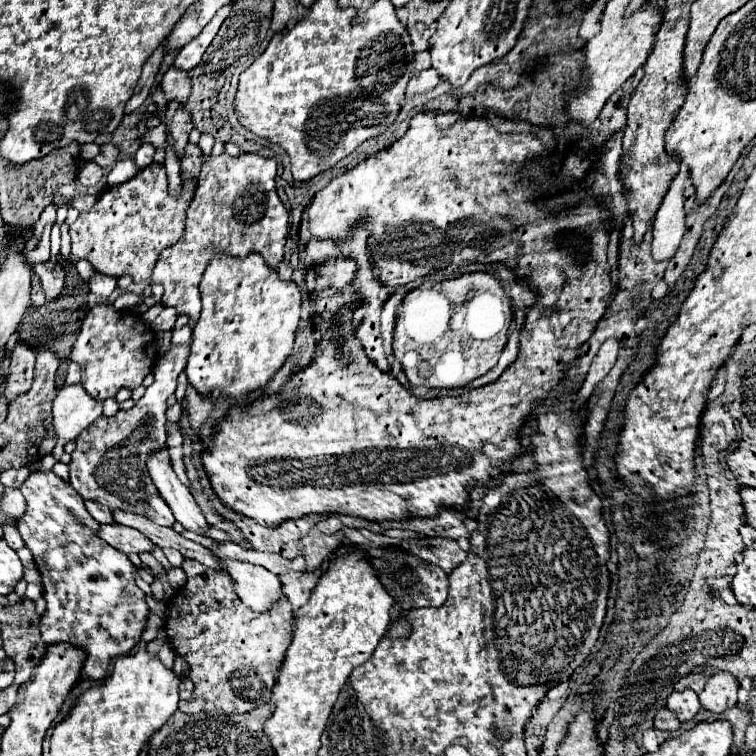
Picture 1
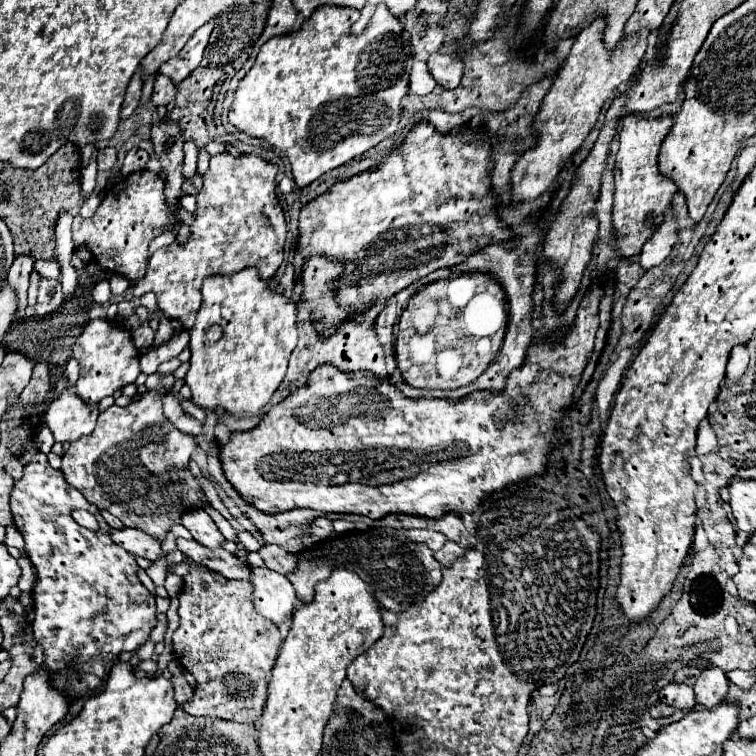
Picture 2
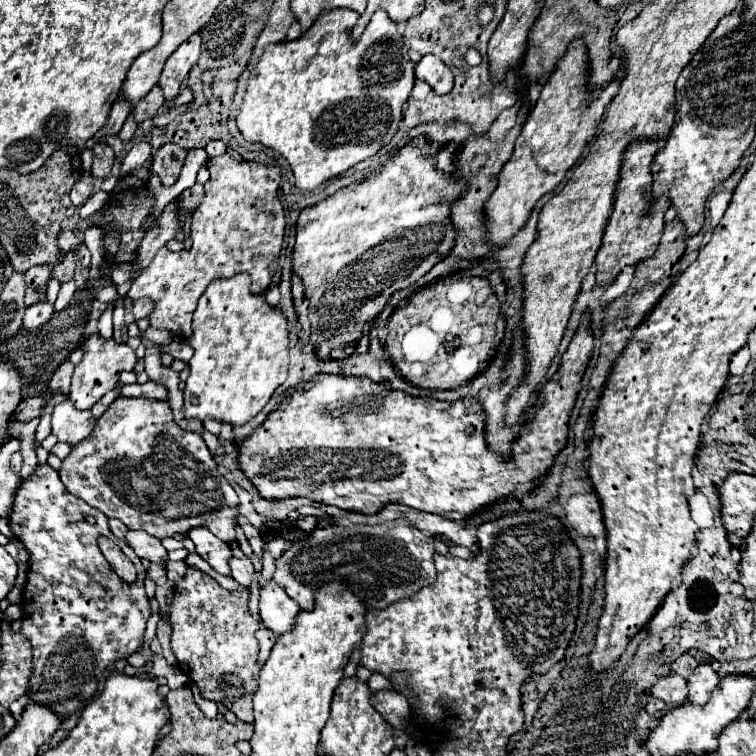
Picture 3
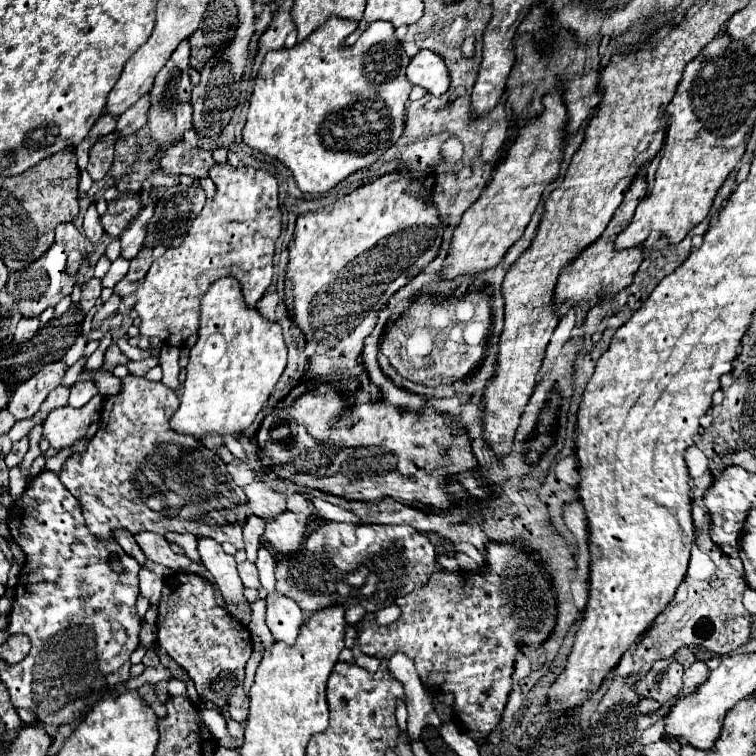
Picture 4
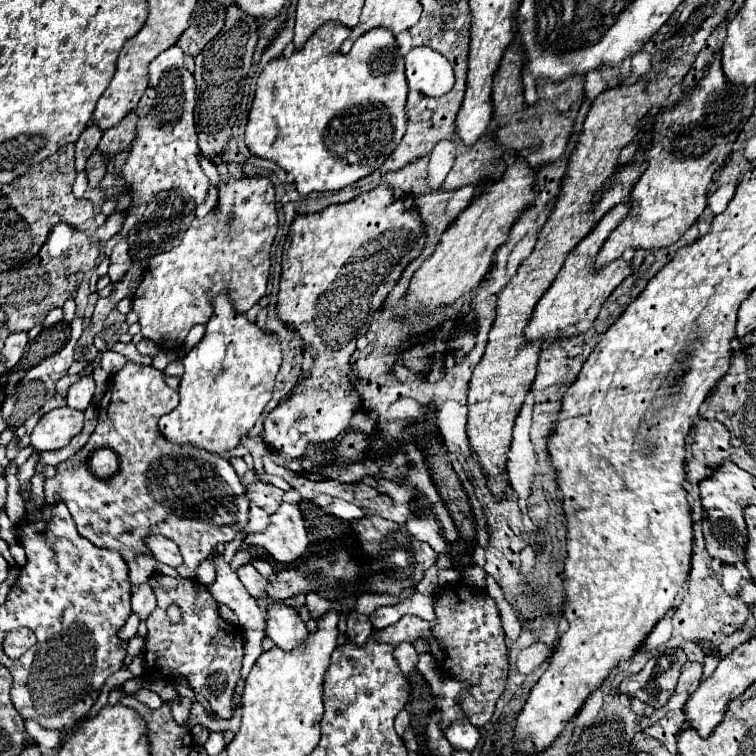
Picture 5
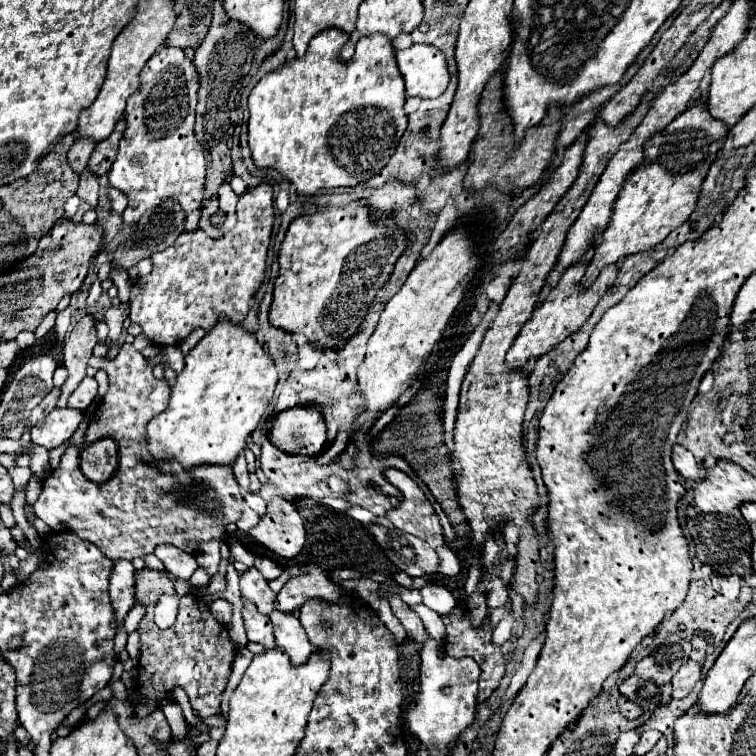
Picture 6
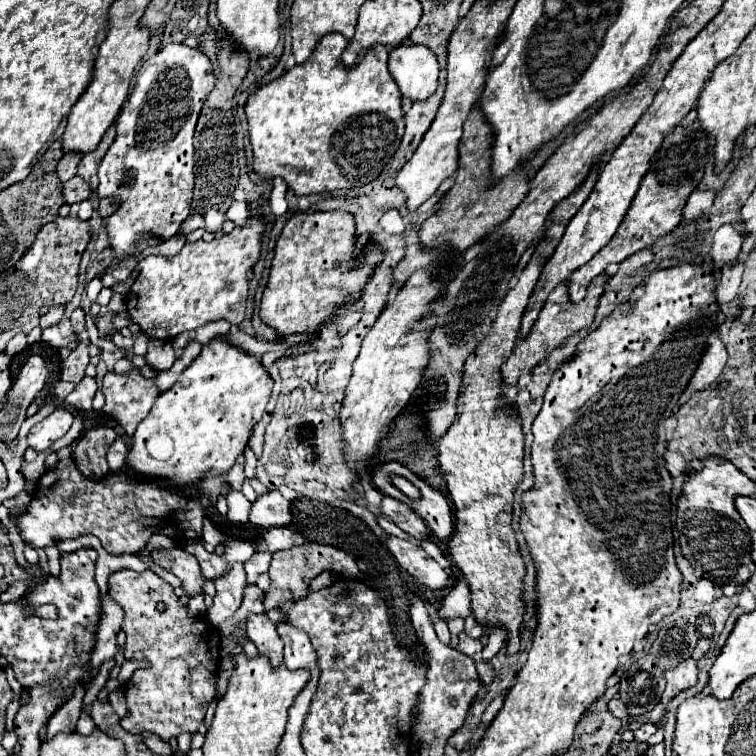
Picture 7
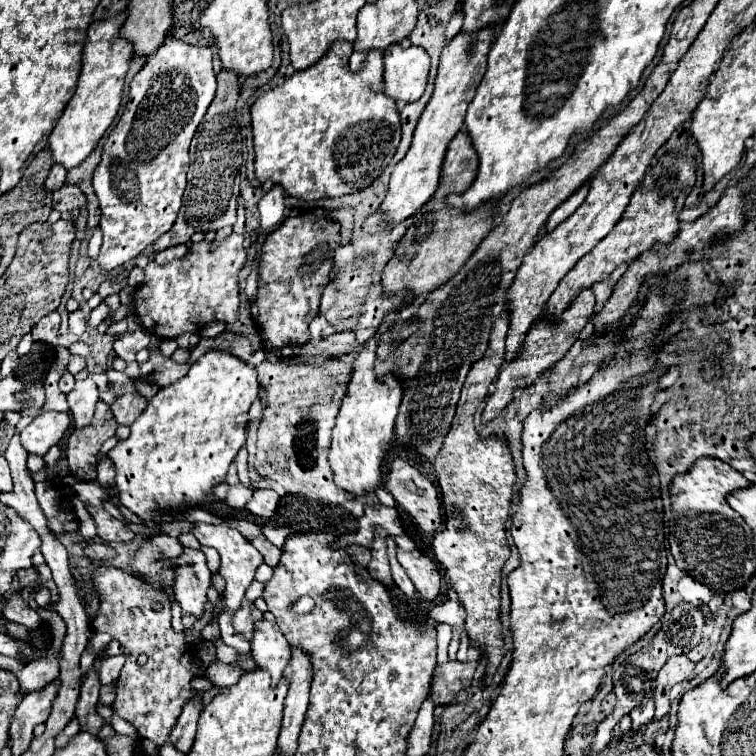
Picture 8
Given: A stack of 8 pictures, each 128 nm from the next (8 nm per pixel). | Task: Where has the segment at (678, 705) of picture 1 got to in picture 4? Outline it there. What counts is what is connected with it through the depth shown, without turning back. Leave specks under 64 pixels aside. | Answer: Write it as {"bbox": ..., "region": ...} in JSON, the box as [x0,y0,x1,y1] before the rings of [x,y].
{"bbox":[634,658,684,704],"region":[[[664,658],[654,662],[650,672],[634,684],[634,692],[644,698],[652,698],[660,704],[672,702],[678,698],[682,688],[684,666],[674,658]]]}

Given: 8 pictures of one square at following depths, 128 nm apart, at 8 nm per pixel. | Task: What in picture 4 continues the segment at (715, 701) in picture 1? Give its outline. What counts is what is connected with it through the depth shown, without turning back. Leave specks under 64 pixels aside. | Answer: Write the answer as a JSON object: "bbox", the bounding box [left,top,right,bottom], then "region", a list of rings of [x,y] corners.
{"bbox":[680,660,708,696],"region":[[[698,660],[692,666],[688,666],[684,670],[684,686],[680,690],[680,696],[688,696],[690,692],[694,692],[706,678],[708,678],[708,666],[704,662]]]}

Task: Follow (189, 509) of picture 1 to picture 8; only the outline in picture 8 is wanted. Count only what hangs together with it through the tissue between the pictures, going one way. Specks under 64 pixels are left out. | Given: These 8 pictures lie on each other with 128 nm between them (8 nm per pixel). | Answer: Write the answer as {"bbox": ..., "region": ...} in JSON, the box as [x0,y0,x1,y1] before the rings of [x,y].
{"bbox":[252,620,292,686],"region":[[[266,620],[256,622],[256,632],[252,640],[252,658],[258,664],[258,668],[270,672],[272,682],[276,686],[292,658],[292,648],[276,624]]]}

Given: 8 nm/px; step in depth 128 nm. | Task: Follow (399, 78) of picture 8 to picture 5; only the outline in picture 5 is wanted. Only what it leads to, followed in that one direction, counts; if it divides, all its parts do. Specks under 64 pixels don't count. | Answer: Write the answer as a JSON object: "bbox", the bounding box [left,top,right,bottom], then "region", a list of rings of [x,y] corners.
{"bbox":[404,48,454,98],"region":[[[412,48],[404,56],[404,62],[406,62],[406,78],[408,78],[410,90],[418,90],[424,96],[434,96],[434,98],[452,90],[454,72],[452,72],[450,62],[440,52],[436,52],[432,48]]]}

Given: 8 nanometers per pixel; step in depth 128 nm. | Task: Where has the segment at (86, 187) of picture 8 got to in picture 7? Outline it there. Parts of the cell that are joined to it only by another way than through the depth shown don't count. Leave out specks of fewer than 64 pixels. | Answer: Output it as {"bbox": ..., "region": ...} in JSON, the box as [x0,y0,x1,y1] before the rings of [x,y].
{"bbox":[76,126,116,192],"region":[[[110,126],[110,130],[104,134],[102,142],[98,144],[98,148],[96,148],[94,152],[90,152],[90,154],[84,154],[84,156],[82,156],[82,160],[80,160],[80,164],[78,164],[76,174],[78,174],[82,180],[86,180],[86,182],[90,184],[92,192],[94,192],[94,190],[96,190],[96,186],[98,186],[98,176],[96,176],[98,162],[102,160],[102,156],[106,154],[106,150],[110,148],[110,144],[112,144],[114,136],[116,136],[116,128],[114,128],[114,126]]]}

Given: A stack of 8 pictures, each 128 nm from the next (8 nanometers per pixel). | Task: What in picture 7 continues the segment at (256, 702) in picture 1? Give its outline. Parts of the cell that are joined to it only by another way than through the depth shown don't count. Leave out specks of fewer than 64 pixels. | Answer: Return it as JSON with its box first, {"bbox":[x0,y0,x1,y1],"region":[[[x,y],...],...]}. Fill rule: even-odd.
{"bbox":[108,570,220,742],"region":[[[118,570],[110,576],[108,588],[110,598],[124,610],[122,630],[126,632],[126,660],[150,660],[148,670],[134,670],[132,678],[124,684],[128,716],[120,720],[122,728],[132,734],[152,732],[164,742],[178,738],[182,732],[196,732],[208,702],[216,694],[220,664],[220,636],[216,628],[202,618],[188,616],[186,606],[180,606],[172,586],[152,570]],[[158,602],[166,604],[164,612],[156,610]]]}

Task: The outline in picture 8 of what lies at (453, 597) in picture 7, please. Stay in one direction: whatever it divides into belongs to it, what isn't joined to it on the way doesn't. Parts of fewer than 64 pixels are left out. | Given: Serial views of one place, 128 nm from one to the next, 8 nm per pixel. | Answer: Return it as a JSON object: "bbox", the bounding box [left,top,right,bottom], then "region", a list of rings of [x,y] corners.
{"bbox":[428,598,466,626],"region":[[[450,598],[450,600],[442,602],[442,604],[432,606],[432,608],[428,610],[428,616],[430,616],[432,620],[436,620],[436,622],[446,622],[446,624],[450,624],[450,626],[462,626],[466,612],[464,612],[462,604],[460,604],[456,598]]]}

